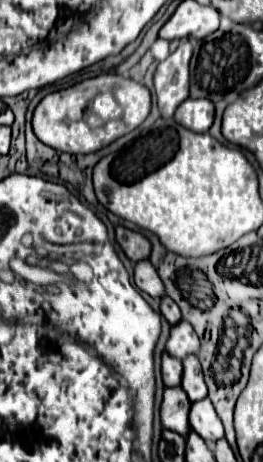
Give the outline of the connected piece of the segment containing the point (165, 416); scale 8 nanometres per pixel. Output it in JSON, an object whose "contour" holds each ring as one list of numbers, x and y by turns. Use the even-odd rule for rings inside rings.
{"contour":[[166,386,162,406,160,406,162,426,186,436,190,428,188,410,190,410,190,400,186,398,186,392,182,390,182,386,174,386,174,388]]}

